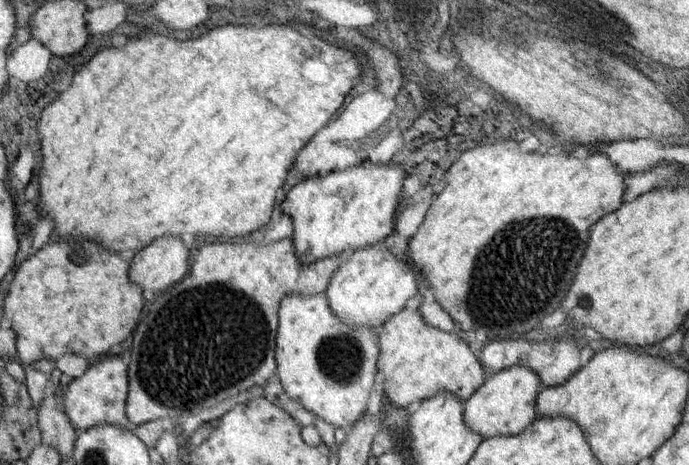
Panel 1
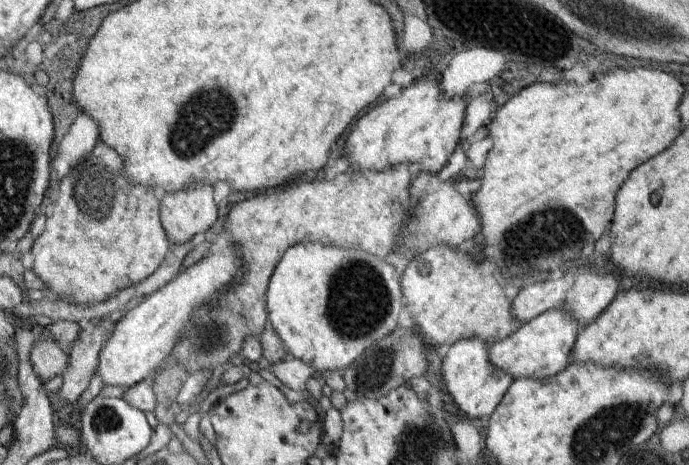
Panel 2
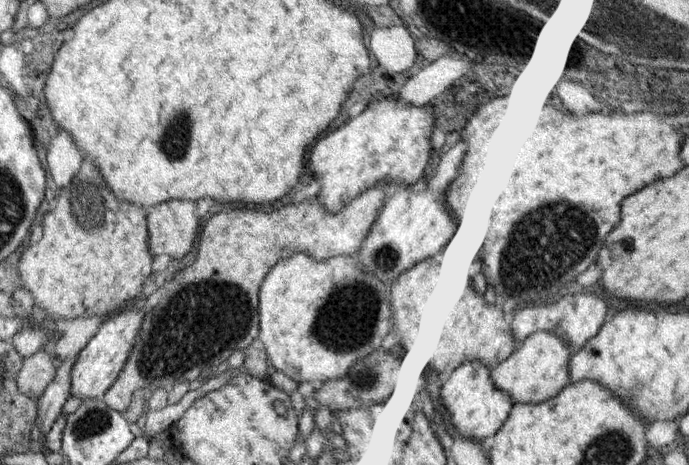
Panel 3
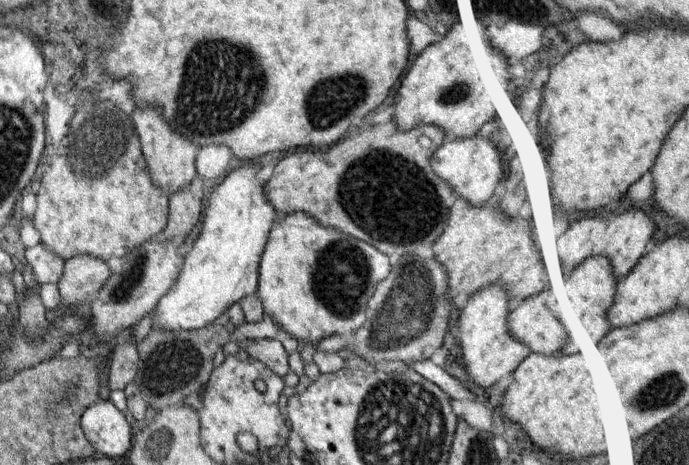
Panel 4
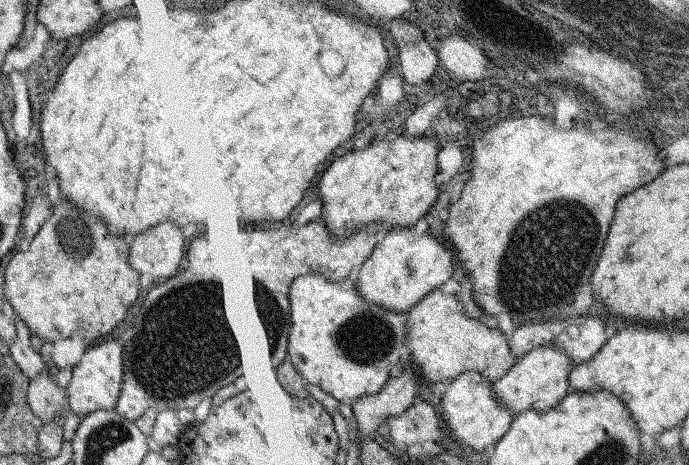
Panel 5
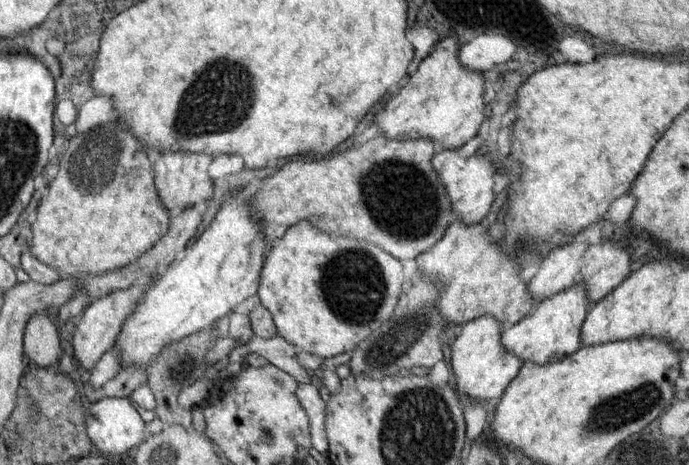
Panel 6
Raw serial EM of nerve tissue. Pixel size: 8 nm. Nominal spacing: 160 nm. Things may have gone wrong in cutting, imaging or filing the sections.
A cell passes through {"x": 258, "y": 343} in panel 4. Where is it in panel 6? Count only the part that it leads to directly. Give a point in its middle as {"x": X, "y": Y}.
{"x": 279, "y": 352}

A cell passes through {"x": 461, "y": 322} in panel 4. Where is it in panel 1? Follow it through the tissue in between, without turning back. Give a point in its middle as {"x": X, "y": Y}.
{"x": 441, "y": 444}

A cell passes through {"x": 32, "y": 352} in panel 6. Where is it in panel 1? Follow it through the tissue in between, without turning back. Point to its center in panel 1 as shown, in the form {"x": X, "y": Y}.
{"x": 56, "y": 431}

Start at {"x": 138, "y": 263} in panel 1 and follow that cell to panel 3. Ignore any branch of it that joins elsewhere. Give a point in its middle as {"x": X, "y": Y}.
{"x": 173, "y": 228}

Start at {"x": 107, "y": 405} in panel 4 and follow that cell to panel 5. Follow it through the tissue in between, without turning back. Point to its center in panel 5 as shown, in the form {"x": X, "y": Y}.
{"x": 108, "y": 451}

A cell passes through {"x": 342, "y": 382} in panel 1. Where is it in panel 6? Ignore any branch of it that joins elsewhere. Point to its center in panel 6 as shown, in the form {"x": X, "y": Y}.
{"x": 326, "y": 295}

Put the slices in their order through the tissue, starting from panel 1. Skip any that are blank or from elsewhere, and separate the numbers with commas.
1, 5, 3, 2, 6, 4

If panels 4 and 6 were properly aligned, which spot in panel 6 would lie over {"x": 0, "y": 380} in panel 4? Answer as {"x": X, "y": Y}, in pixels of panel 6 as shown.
{"x": 1, "y": 380}

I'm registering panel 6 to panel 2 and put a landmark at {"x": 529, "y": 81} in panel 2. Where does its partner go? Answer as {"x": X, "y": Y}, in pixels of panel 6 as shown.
{"x": 527, "y": 79}

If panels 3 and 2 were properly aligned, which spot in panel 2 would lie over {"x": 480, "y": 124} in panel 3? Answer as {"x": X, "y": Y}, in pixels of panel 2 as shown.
{"x": 490, "y": 135}

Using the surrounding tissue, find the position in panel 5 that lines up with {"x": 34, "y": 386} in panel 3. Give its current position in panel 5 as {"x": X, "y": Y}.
{"x": 42, "y": 387}

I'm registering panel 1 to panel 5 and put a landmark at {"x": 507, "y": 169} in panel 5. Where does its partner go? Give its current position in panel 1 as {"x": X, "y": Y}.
{"x": 493, "y": 175}

